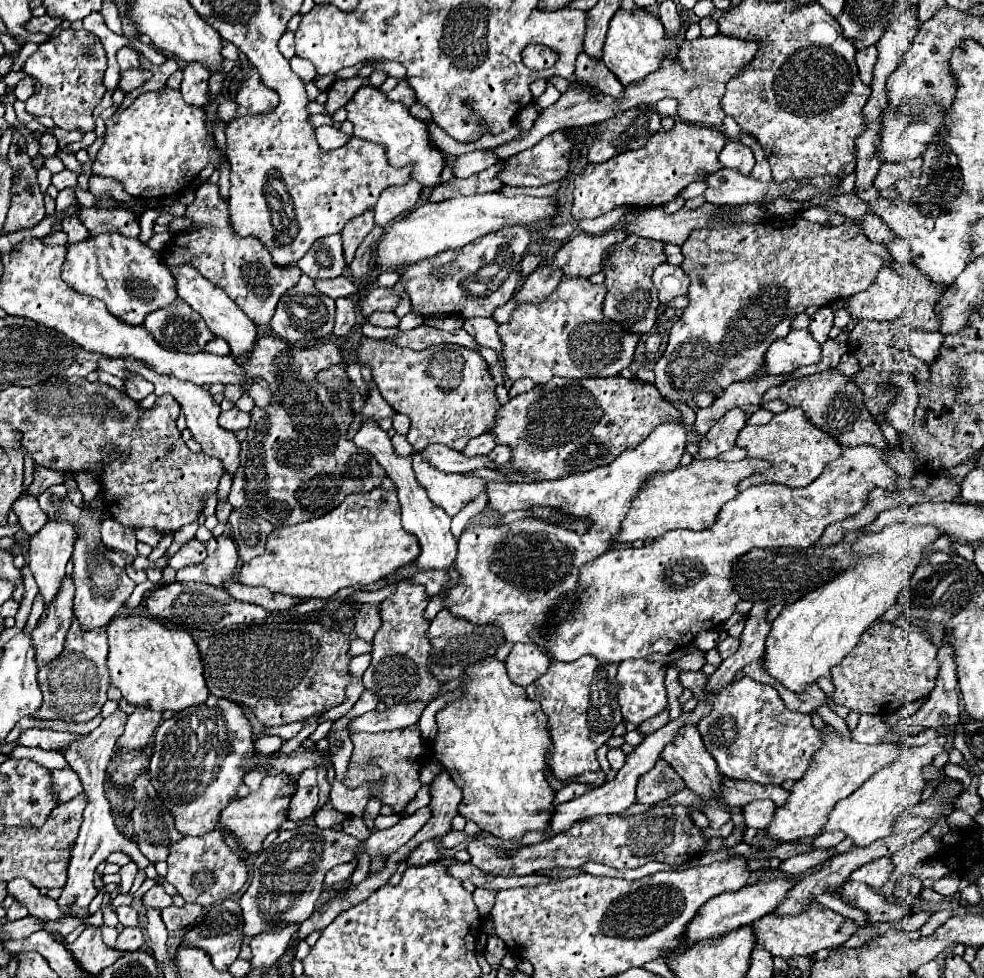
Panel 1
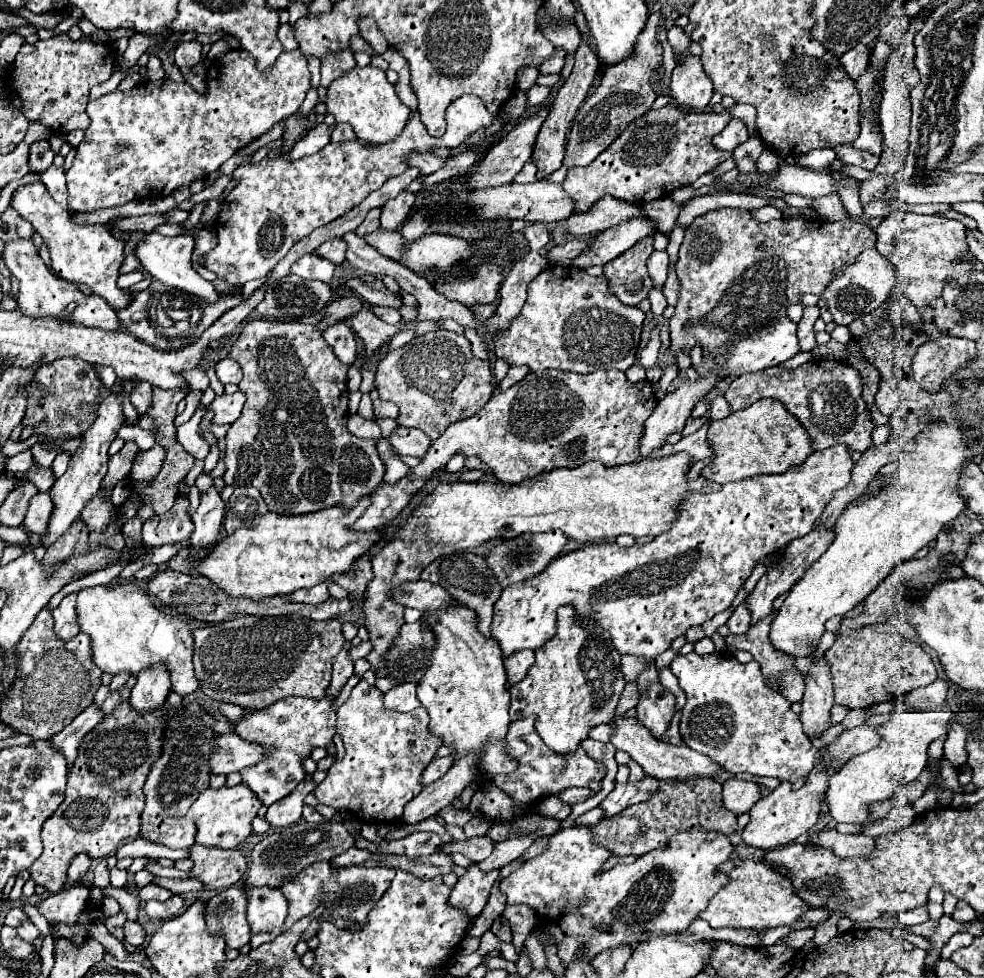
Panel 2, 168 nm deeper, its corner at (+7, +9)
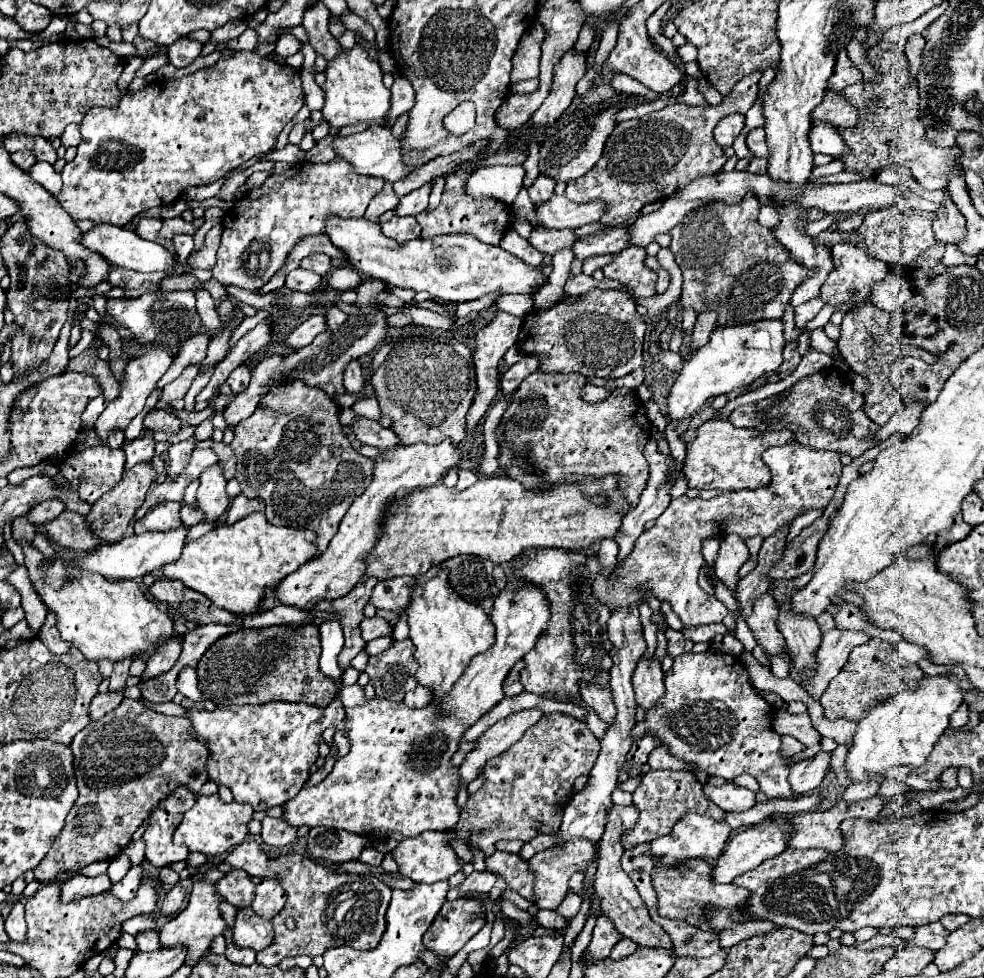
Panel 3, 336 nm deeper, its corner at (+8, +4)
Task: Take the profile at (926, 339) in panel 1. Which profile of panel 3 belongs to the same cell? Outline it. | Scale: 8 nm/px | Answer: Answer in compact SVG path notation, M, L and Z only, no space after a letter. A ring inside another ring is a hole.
M888 272L888 276L886 276L880 284L876 284L876 286L872 288L872 302L874 302L878 308L886 310L886 312L898 310L898 308L900 308L902 304L906 304L912 296L914 296L914 294L912 294L910 286L908 286L898 274L894 274L894 272Z

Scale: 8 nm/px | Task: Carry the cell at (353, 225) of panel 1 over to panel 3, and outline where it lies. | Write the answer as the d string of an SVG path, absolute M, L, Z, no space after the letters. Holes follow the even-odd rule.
M314 254L314 256L304 258L300 266L306 268L306 270L316 272L320 276L326 276L328 272L332 272L332 258L330 256L322 256L322 254Z

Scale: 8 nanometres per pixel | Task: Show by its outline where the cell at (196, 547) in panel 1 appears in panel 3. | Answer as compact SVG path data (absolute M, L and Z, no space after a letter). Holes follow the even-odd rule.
M166 502L150 508L150 512L134 522L134 532L152 532L152 530L174 530L184 526L180 518L180 504L178 502Z

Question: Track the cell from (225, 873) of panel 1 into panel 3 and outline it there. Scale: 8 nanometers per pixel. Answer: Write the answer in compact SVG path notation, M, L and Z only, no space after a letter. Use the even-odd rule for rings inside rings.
M232 868L214 886L216 886L216 892L236 908L244 908L252 902L254 882L252 882L252 876L242 868Z

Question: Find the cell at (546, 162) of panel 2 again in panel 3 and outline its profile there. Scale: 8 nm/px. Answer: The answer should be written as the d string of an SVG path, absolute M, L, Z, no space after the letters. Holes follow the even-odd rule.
M538 176L534 180L534 184L528 188L528 194L530 194L530 200L534 204L540 204L540 202L546 202L552 194L554 194L554 186L556 186L556 180L550 180L548 176Z

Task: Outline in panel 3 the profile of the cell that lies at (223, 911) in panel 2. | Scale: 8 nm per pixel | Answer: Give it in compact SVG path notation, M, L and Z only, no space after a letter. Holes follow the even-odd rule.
M238 908L232 926L232 940L238 948L262 950L272 942L274 930L270 920L262 920L252 908Z

